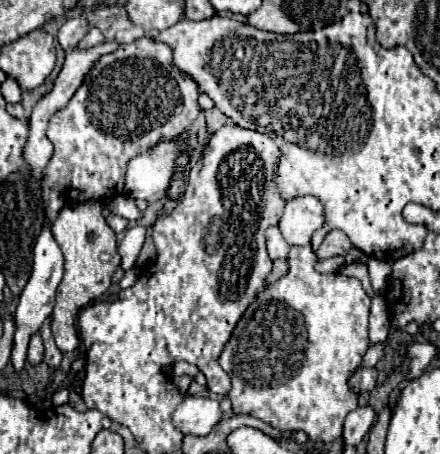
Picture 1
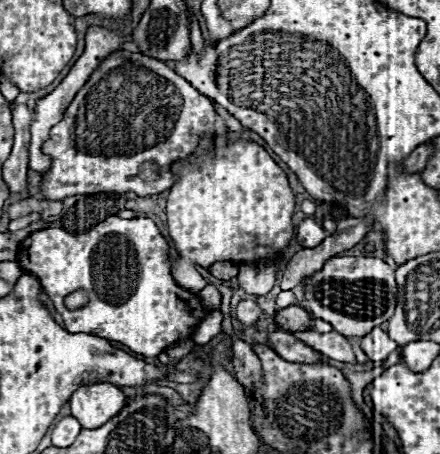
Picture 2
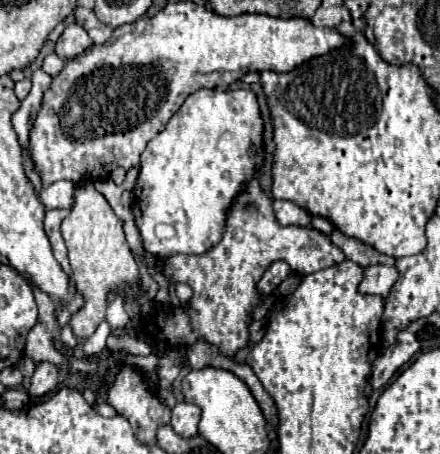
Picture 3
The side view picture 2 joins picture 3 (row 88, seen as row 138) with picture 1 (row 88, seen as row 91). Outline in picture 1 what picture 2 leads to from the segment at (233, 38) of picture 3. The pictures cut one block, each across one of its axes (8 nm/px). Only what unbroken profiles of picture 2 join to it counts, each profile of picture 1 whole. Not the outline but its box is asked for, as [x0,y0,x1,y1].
[46,38,200,202]

